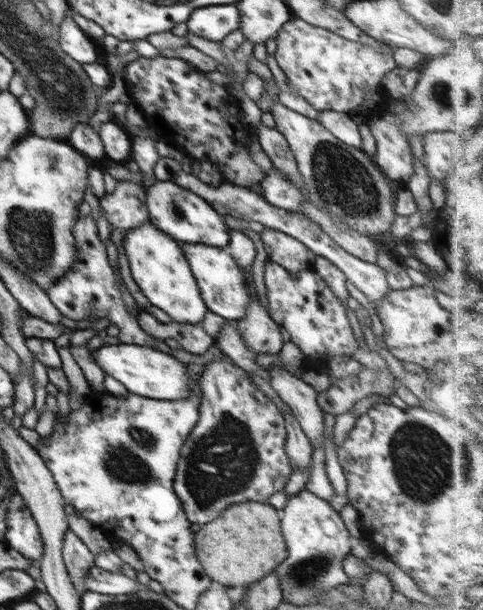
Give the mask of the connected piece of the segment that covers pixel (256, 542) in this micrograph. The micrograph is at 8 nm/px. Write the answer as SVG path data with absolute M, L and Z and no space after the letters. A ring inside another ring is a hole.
M244 502L230 506L216 520L204 524L195 533L198 560L214 583L222 587L246 587L270 574L288 556L280 534L280 518L268 504ZM238 534L238 540L236 540Z

